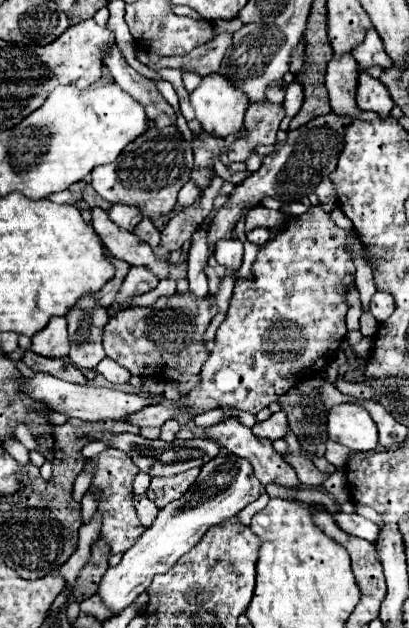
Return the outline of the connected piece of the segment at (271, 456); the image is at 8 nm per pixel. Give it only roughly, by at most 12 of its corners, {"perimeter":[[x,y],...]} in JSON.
{"perimeter":[[236,419],[208,427],[206,435],[248,459],[262,485],[298,485],[294,469],[272,441]]}

